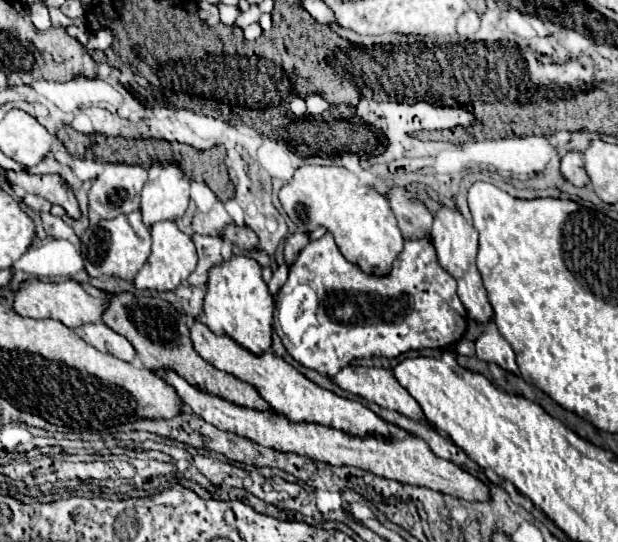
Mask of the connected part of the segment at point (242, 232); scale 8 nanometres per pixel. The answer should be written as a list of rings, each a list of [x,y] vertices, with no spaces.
[[[230,224],[222,238],[230,240],[232,244],[236,244],[240,250],[254,250],[254,248],[258,248],[258,236],[250,228],[246,228],[246,226],[240,228],[240,226]]]

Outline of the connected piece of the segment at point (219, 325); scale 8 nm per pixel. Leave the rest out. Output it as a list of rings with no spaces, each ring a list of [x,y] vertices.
[[[234,256],[232,260],[214,266],[208,276],[208,292],[204,298],[204,324],[218,336],[228,336],[252,354],[264,354],[272,346],[274,296],[262,280],[256,260]]]

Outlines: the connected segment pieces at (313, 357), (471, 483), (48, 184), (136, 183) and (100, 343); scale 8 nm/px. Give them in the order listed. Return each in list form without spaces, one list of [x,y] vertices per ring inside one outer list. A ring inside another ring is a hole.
[[[324,234],[320,240],[308,242],[308,246],[298,254],[298,260],[290,266],[288,282],[282,286],[278,296],[292,292],[298,284],[308,284],[320,298],[320,308],[318,308],[320,330],[308,334],[300,344],[292,344],[284,332],[280,332],[280,338],[288,354],[296,362],[328,378],[334,378],[336,372],[342,370],[354,358],[372,358],[372,356],[396,358],[404,352],[422,350],[422,348],[446,350],[446,348],[456,346],[466,332],[468,316],[466,316],[462,302],[458,300],[456,280],[438,264],[436,250],[428,238],[404,242],[404,250],[394,260],[392,272],[384,278],[378,278],[378,276],[364,274],[356,264],[348,262],[340,254],[338,246],[334,244],[334,238],[330,234]]]
[[[154,370],[160,378],[164,378],[170,386],[176,388],[178,396],[194,414],[204,418],[208,424],[214,424],[220,430],[234,432],[242,438],[248,438],[260,446],[274,448],[278,452],[290,452],[298,456],[308,456],[316,462],[324,462],[330,466],[354,466],[360,470],[368,470],[380,478],[396,480],[402,484],[412,484],[412,486],[424,486],[442,494],[450,494],[468,502],[486,502],[490,500],[490,488],[478,480],[476,476],[468,474],[460,466],[456,466],[450,460],[438,458],[430,446],[420,440],[418,436],[410,436],[406,440],[392,440],[384,442],[378,438],[352,438],[344,432],[338,432],[334,428],[326,428],[320,424],[294,424],[288,420],[284,414],[278,412],[258,412],[250,408],[236,406],[228,400],[222,400],[218,396],[210,396],[194,386],[190,386],[184,378],[180,378],[176,372],[164,372],[164,370]]]
[[[8,172],[8,180],[12,184],[18,184],[20,188],[24,188],[30,194],[42,196],[42,198],[50,200],[52,204],[62,206],[66,210],[66,214],[70,218],[74,218],[74,220],[78,220],[82,216],[72,188],[60,176],[56,176],[56,174],[32,176],[28,172]]]
[[[104,164],[102,174],[94,180],[88,208],[102,218],[116,218],[140,208],[140,190],[148,172],[142,166]]]
[[[86,324],[86,326],[82,326],[82,332],[84,332],[84,340],[88,344],[92,344],[94,348],[98,348],[100,352],[108,352],[124,362],[136,360],[134,346],[124,336],[120,336],[112,328],[108,328],[106,324]]]

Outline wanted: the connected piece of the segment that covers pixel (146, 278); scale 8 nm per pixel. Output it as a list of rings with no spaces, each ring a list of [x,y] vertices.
[[[164,220],[164,222],[158,222],[158,224],[150,226],[150,236],[152,236],[152,254],[146,260],[146,264],[142,266],[142,270],[136,274],[134,286],[138,290],[170,292],[170,290],[178,288],[192,274],[192,270],[196,268],[198,256],[196,256],[194,242],[172,220]]]

